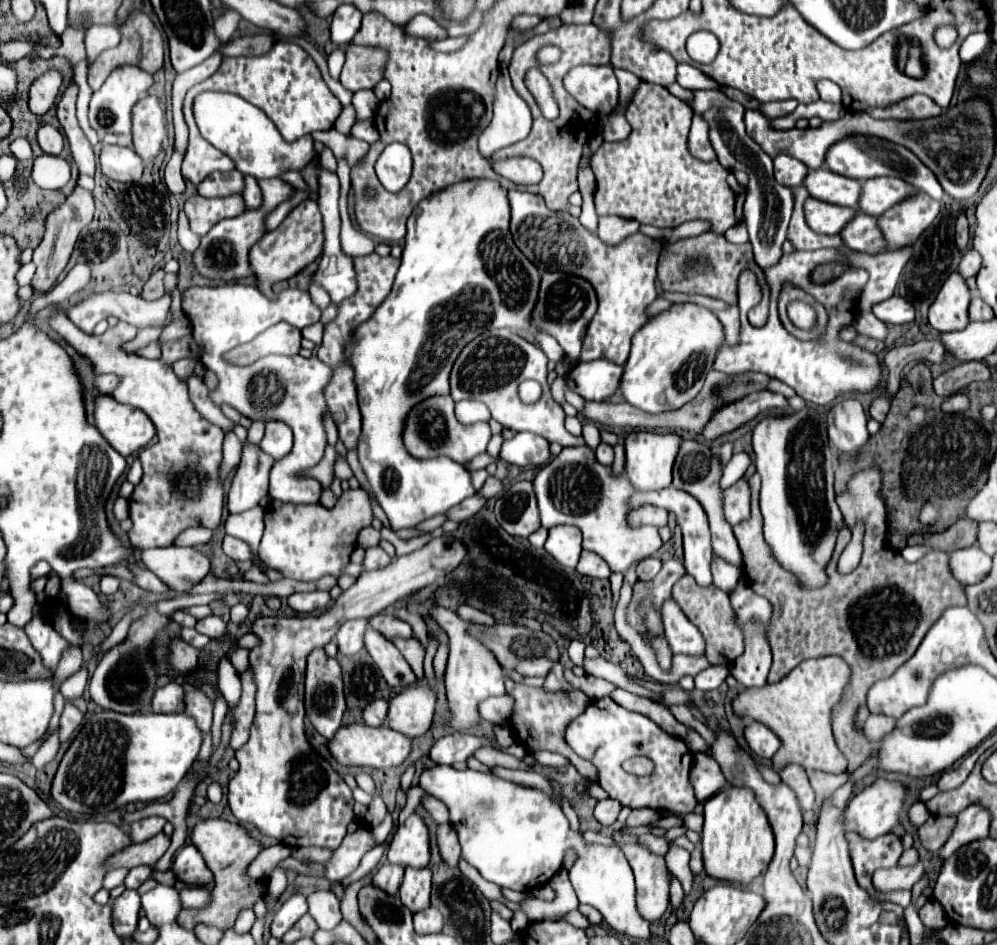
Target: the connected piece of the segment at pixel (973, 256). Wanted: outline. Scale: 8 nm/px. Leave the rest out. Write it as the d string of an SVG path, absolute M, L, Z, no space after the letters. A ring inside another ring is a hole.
M967 249L967 251L963 253L963 257L961 257L959 273L961 273L963 277L973 277L973 275L977 275L979 267L981 267L981 257L977 255L977 251Z

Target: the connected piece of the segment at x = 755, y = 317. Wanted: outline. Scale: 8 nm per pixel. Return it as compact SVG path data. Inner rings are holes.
M765 287L765 289L763 289L763 301L761 301L755 309L751 309L749 321L751 321L753 325L763 325L763 323L767 321L767 313L769 313L769 289Z

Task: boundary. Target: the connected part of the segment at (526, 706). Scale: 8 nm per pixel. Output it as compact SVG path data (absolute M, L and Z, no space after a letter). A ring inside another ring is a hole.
M509 677L505 679L505 687L507 687L507 693L513 695L513 699L515 699L511 725L513 725L513 731L519 739L519 743L523 745L523 737L525 737L525 745L527 745L529 751L547 749L547 751L553 751L553 753L561 753L571 761L571 765L579 771L581 777L585 777L589 781L597 781L595 767L589 761L575 755L575 751L565 743L565 727L569 725L571 719L575 719L577 715L581 715L581 711L585 711L585 707L589 705L589 697L585 693L577 691L577 689L551 693L551 691L543 691L541 687L527 687L523 683L515 683Z

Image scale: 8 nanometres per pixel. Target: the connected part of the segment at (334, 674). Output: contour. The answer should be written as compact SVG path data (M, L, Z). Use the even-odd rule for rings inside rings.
M315 649L307 659L307 675L305 675L305 711L311 725L323 735L333 737L341 727L341 719L345 713L345 697L343 697L343 675L337 659L325 655L323 649Z

